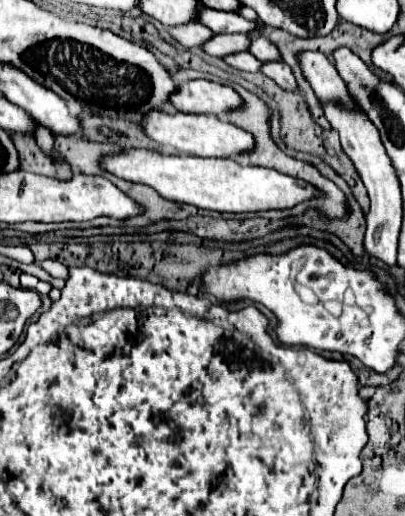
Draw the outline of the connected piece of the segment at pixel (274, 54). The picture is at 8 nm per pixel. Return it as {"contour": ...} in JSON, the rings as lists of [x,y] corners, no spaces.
{"contour":[[[251,37],[251,47],[247,51],[253,53],[263,63],[265,61],[281,61],[281,55],[279,55],[277,47],[265,37]]]}

